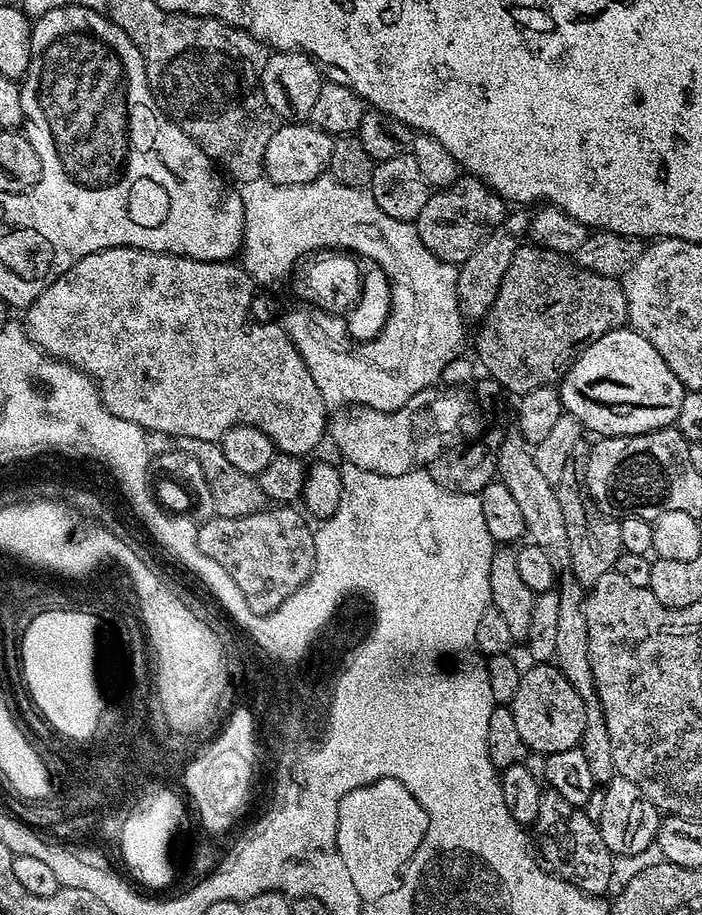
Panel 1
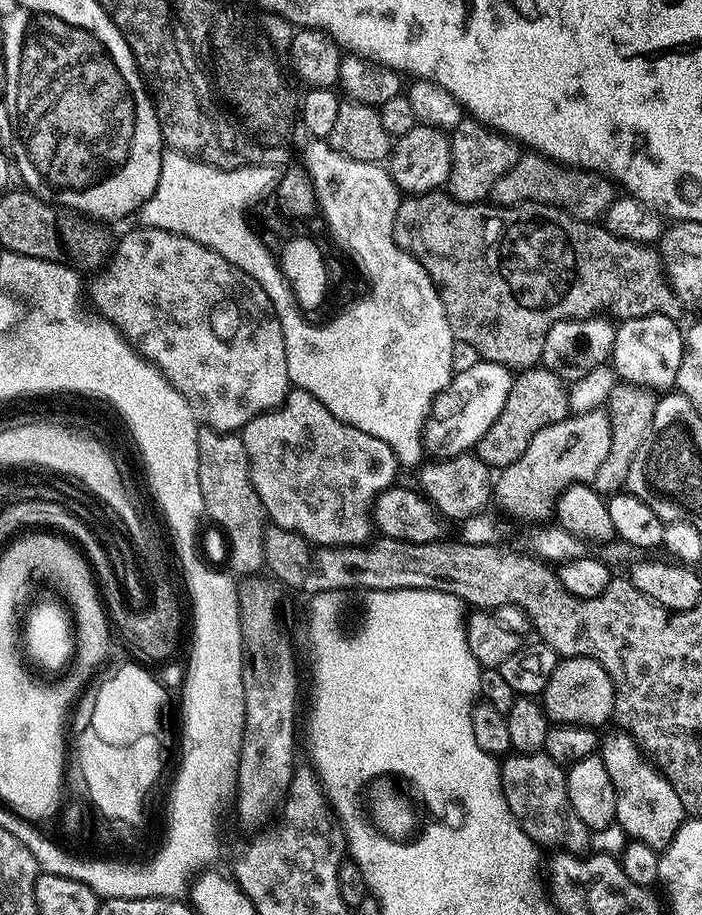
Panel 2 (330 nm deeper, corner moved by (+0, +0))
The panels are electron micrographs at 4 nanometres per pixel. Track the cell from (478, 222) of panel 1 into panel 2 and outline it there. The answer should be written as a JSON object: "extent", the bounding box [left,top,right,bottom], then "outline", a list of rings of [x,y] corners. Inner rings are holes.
{"extent":[446,118,522,204],"outline":[[[465,118],[450,129],[450,174],[446,191],[463,204],[479,204],[487,201],[494,190],[494,182],[506,174],[522,155],[521,145],[510,136],[487,128],[481,120]]]}

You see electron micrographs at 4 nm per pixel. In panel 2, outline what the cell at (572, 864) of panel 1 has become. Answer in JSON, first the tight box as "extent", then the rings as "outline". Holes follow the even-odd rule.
{"extent":[500,751,590,854],"outline":[[[544,751],[526,754],[518,752],[503,757],[500,764],[500,795],[510,806],[510,814],[522,826],[525,837],[541,849],[553,848],[553,853],[584,854],[590,848],[590,829],[570,806],[567,771]]]}

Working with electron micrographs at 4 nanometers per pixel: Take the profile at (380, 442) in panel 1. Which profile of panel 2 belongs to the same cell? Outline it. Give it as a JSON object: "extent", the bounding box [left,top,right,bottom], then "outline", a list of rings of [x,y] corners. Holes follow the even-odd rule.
{"extent":[424,359,513,460],"outline":[[[477,359],[474,366],[459,369],[452,381],[432,399],[432,407],[424,419],[425,453],[437,460],[471,453],[482,434],[490,430],[494,418],[502,414],[513,379],[509,369],[489,360]]]}

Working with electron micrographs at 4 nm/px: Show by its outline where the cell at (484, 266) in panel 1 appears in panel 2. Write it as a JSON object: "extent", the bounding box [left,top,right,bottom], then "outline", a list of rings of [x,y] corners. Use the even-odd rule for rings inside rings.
{"extent":[490,150,617,222],"outline":[[[528,150],[518,158],[518,162],[514,162],[510,170],[506,170],[506,174],[502,174],[502,178],[498,178],[498,182],[494,182],[490,200],[497,206],[511,206],[525,202],[553,204],[554,207],[571,214],[575,220],[596,222],[603,217],[604,211],[610,207],[617,195],[613,181],[601,176],[599,172],[569,168],[567,164],[560,164],[548,156]]]}

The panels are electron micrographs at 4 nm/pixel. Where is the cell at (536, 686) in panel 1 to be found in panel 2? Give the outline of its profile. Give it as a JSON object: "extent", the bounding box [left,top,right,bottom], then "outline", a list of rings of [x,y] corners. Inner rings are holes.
{"extent":[542,656,614,729],"outline":[[[585,656],[563,657],[550,674],[542,693],[544,713],[553,725],[577,724],[583,728],[599,729],[613,719],[614,684],[610,682],[610,674],[594,662],[594,658]]]}

